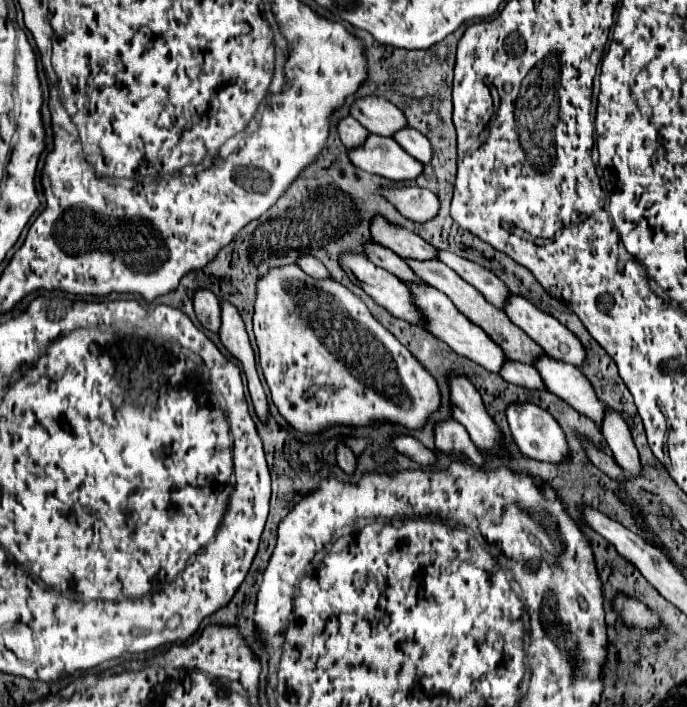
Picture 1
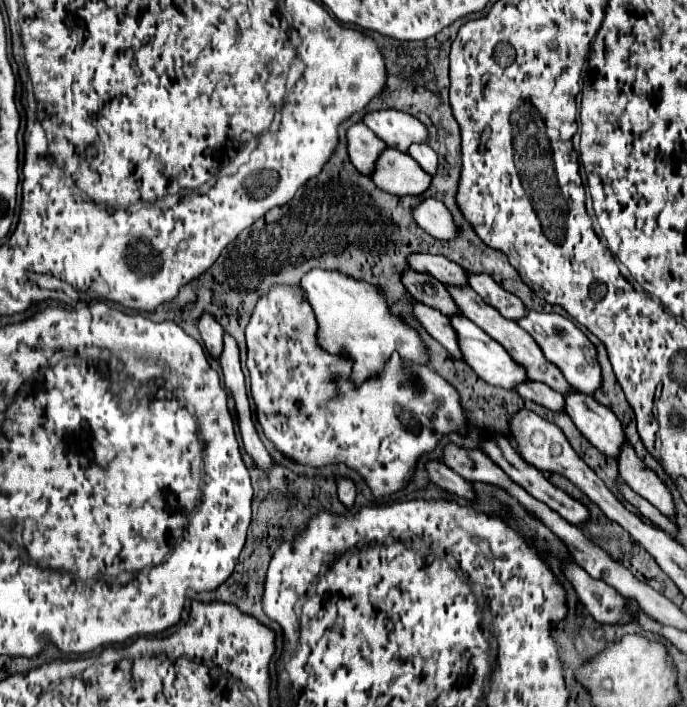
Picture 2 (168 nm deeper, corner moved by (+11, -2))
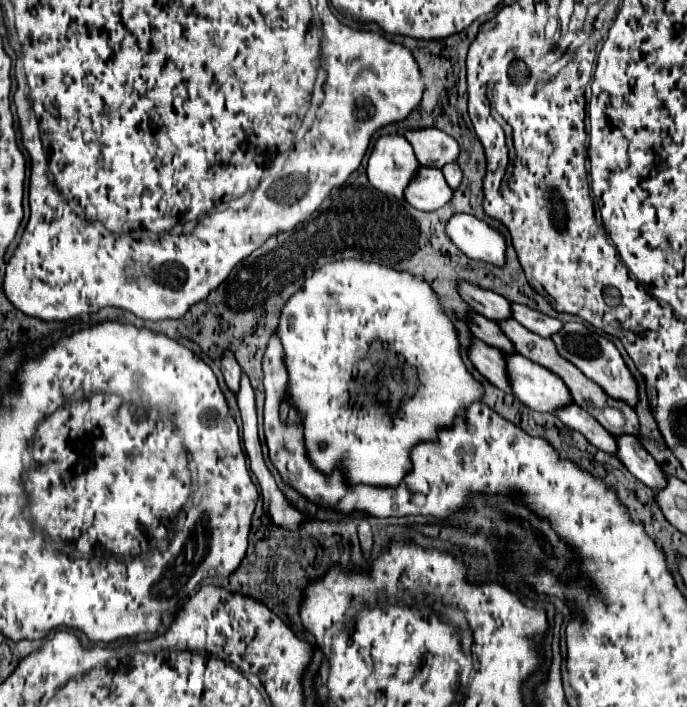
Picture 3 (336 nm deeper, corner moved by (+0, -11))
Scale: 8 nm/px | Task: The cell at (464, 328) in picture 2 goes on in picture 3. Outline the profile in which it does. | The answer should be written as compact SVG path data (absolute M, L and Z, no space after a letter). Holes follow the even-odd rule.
M520 354L506 356L506 362L512 390L528 408L544 414L556 414L558 410L574 404L564 380L560 380L560 376L548 368Z

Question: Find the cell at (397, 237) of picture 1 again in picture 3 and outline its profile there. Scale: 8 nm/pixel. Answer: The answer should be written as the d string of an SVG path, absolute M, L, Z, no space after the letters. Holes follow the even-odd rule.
M460 284L460 294L462 298L482 316L486 316L488 320L494 320L494 322L502 322L502 320L508 320L512 318L512 310L510 310L510 302L496 294L496 292L490 292L490 290L482 290L478 286L472 286L472 284Z

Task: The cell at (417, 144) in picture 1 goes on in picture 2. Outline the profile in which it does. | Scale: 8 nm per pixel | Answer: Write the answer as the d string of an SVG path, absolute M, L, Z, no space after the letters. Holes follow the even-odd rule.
M413 143L407 149L407 155L411 155L429 175L433 175L435 167L437 167L437 155L435 155L435 151L427 143Z

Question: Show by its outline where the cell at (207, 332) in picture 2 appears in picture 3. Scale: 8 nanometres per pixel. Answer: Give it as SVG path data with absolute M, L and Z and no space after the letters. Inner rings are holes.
M224 352L222 360L220 360L220 368L222 368L222 374L224 374L224 382L228 386L230 392L238 394L238 388L240 388L240 376L242 376L242 370L236 362L236 358L232 356L232 352Z

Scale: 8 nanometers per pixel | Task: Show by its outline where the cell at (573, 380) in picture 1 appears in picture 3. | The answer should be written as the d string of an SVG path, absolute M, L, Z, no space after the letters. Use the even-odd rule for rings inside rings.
M616 436L620 440L618 460L648 488L662 490L668 484L666 472L656 464L656 460L646 452L636 436Z

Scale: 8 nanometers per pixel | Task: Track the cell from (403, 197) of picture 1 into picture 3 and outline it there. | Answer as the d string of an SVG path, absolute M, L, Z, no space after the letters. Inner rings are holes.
M470 214L452 216L448 222L448 236L466 252L468 258L482 260L502 268L506 264L506 238L488 222Z

